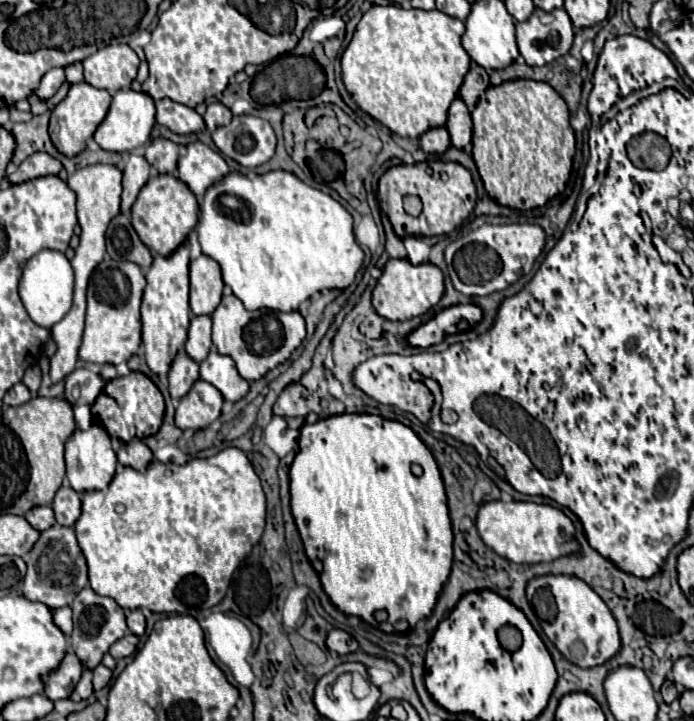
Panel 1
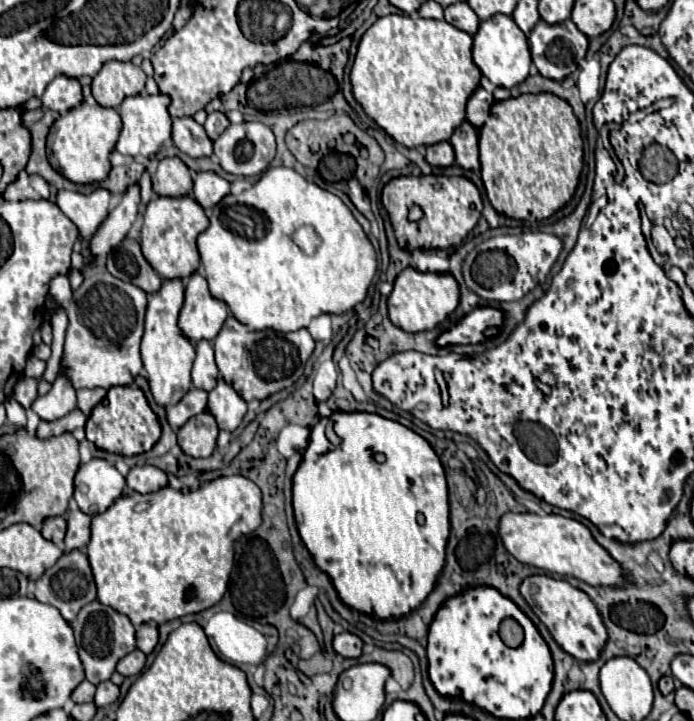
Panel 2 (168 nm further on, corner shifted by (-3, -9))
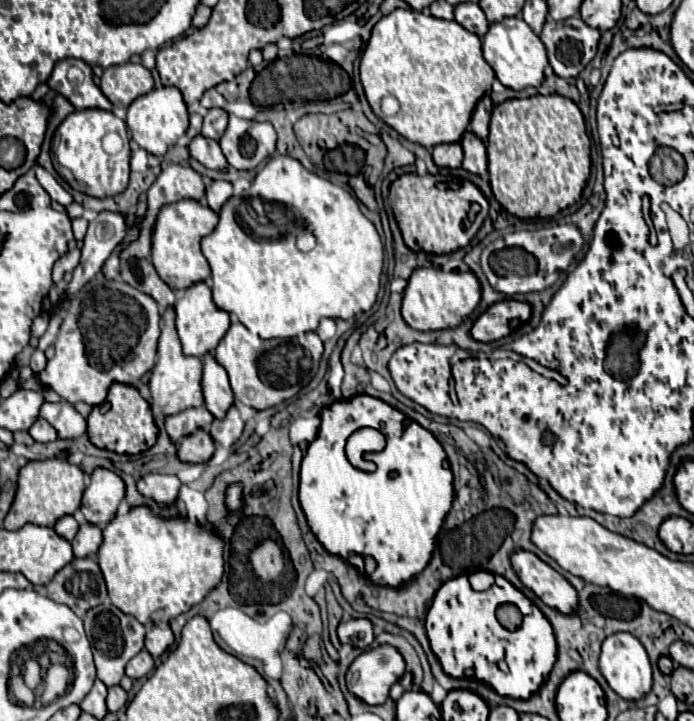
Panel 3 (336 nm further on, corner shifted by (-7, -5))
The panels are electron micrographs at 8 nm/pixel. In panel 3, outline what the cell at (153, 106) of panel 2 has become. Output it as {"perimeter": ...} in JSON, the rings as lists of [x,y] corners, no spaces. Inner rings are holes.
{"perimeter":[[[159,87],[149,91],[147,95],[137,97],[127,109],[127,127],[131,137],[149,153],[165,155],[165,151],[177,143],[179,137],[185,135],[189,127],[189,111],[183,103],[183,95],[177,87]]]}

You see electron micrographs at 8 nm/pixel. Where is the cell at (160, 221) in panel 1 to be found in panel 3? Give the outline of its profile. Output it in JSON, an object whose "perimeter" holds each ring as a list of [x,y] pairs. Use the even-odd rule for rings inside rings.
{"perimeter":[[[183,199],[177,203],[165,205],[155,223],[153,231],[153,255],[151,263],[155,265],[159,277],[173,289],[187,289],[199,281],[207,281],[211,277],[211,269],[207,259],[201,253],[201,239],[209,235],[217,227],[219,217],[215,211],[211,211],[205,203],[193,201],[193,199]]]}

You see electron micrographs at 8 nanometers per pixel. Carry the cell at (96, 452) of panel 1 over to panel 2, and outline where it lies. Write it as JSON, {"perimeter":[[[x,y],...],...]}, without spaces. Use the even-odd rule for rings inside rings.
{"perimeter":[[[91,459],[89,463],[81,463],[75,473],[75,501],[83,513],[91,513],[91,507],[97,507],[97,513],[103,513],[117,497],[121,497],[125,489],[125,477],[105,459]]]}

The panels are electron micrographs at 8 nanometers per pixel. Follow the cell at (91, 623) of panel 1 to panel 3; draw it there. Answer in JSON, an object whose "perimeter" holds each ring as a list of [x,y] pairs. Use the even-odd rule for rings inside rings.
{"perimeter":[[[97,605],[87,611],[85,615],[85,629],[93,647],[95,665],[97,665],[97,677],[107,685],[119,685],[121,677],[125,675],[125,665],[131,657],[135,657],[143,649],[145,641],[145,627],[131,615],[121,613],[115,605]]]}

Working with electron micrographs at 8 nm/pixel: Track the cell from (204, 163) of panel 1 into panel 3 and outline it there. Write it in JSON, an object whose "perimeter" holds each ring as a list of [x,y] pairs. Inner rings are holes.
{"perimeter":[[[213,181],[213,183],[207,187],[207,203],[209,203],[209,207],[211,207],[215,213],[221,211],[223,203],[225,203],[231,195],[233,195],[233,187],[231,187],[231,183],[227,183],[227,181]]]}

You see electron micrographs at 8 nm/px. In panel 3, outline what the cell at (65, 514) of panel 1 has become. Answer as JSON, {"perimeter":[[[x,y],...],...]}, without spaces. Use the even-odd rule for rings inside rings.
{"perimeter":[[[83,523],[79,527],[79,533],[75,535],[75,539],[71,541],[75,557],[95,557],[97,551],[99,551],[101,541],[103,541],[101,529],[97,525]]]}

